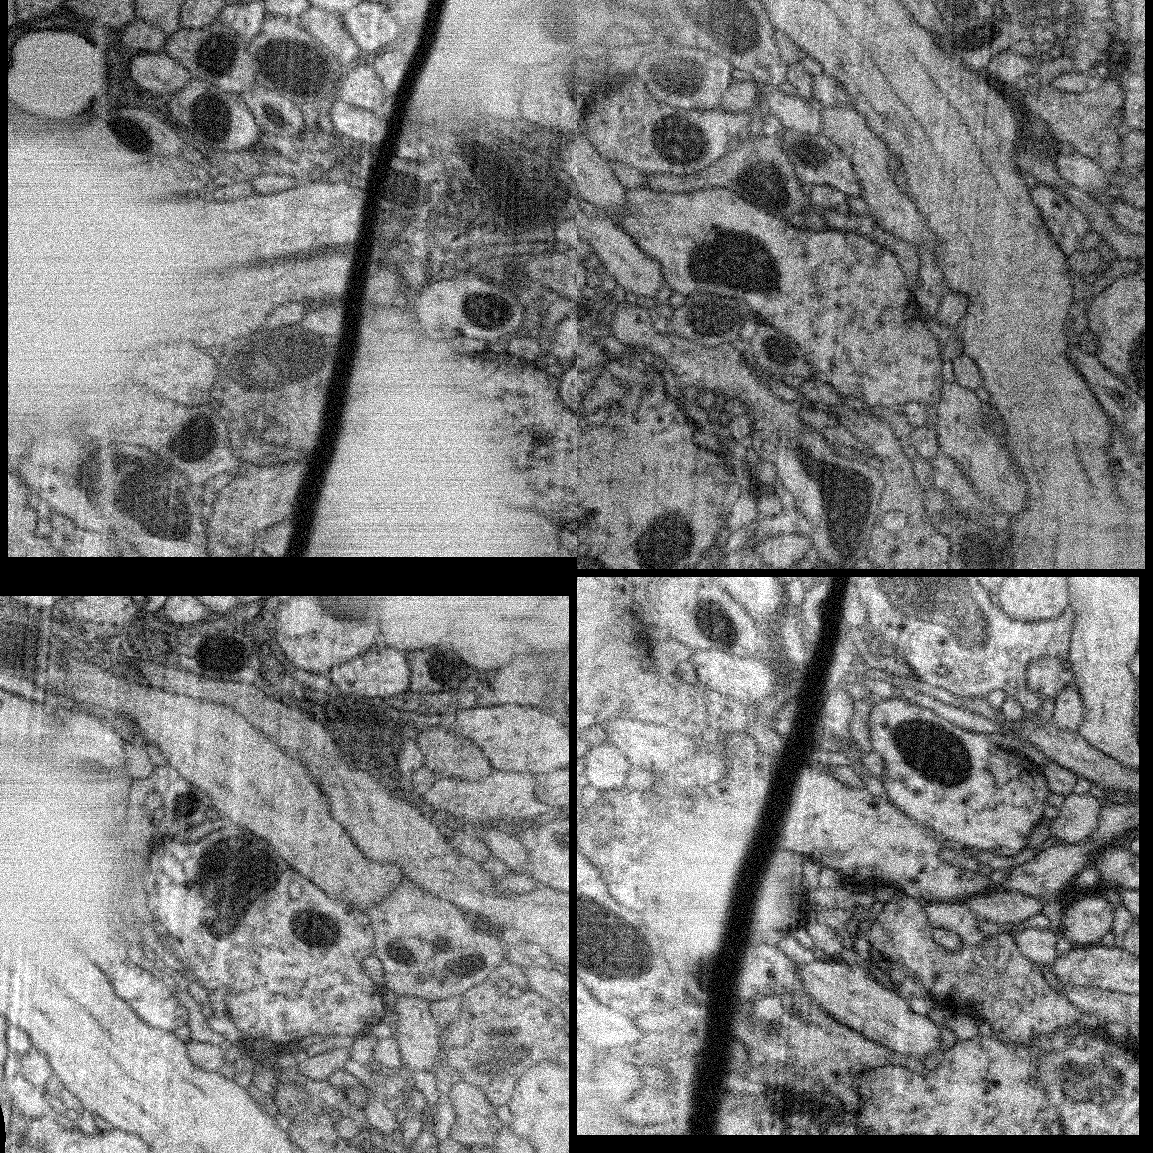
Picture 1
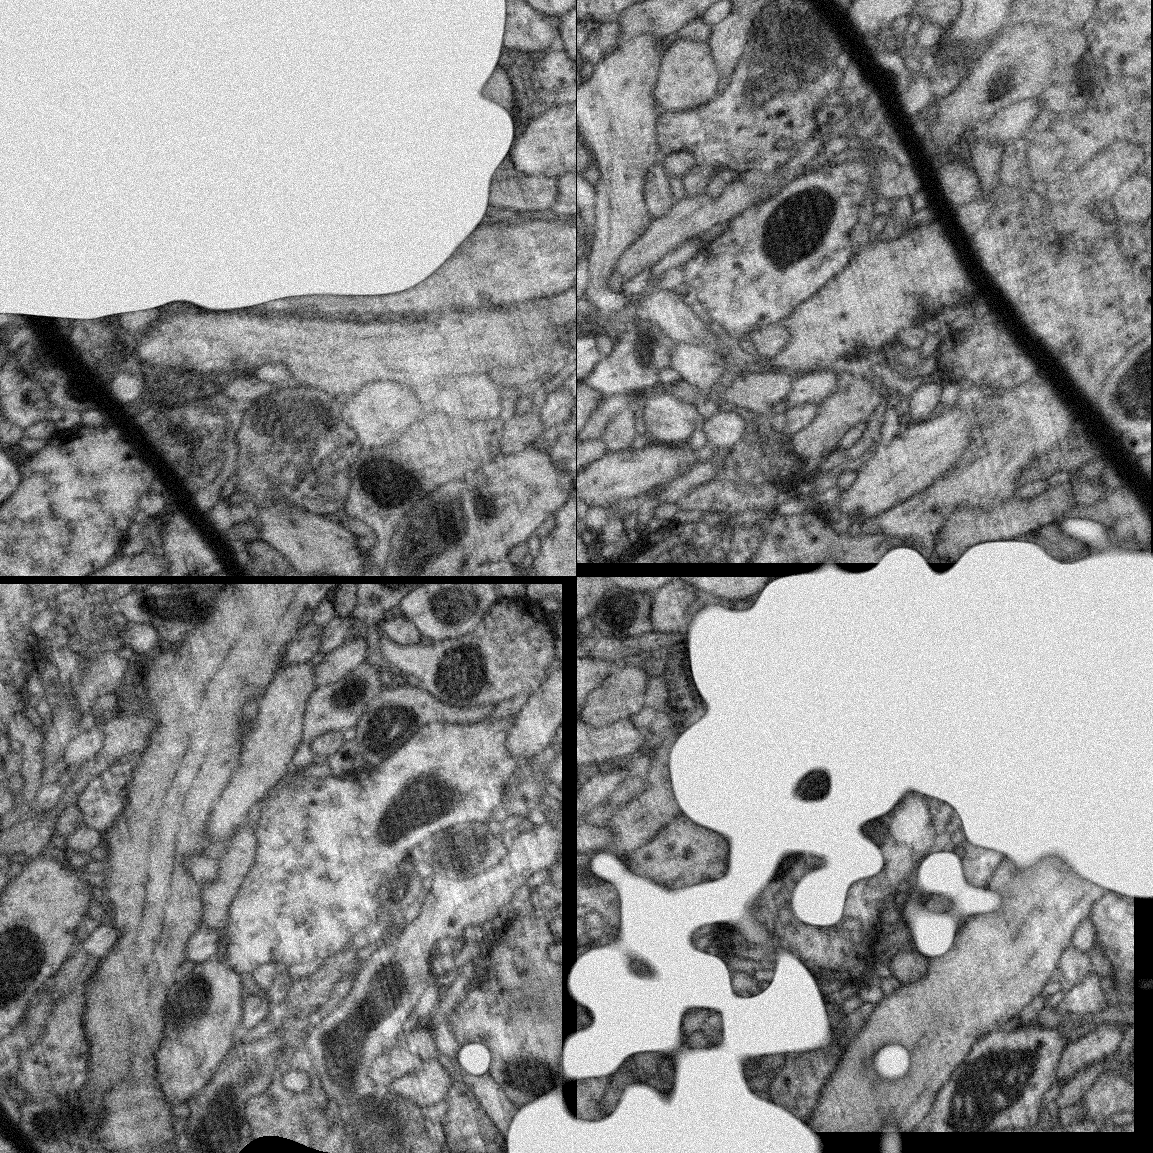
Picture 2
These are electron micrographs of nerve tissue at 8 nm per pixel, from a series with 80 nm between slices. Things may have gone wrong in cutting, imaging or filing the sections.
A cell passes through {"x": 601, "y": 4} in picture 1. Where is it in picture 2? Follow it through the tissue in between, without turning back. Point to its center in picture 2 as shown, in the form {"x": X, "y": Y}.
{"x": 1112, "y": 1095}

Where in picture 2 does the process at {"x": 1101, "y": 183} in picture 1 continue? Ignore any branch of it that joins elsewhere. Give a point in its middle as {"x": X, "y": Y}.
{"x": 85, "y": 746}

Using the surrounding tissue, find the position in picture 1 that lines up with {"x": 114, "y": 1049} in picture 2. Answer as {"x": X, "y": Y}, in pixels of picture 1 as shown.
{"x": 1071, "y": 466}

